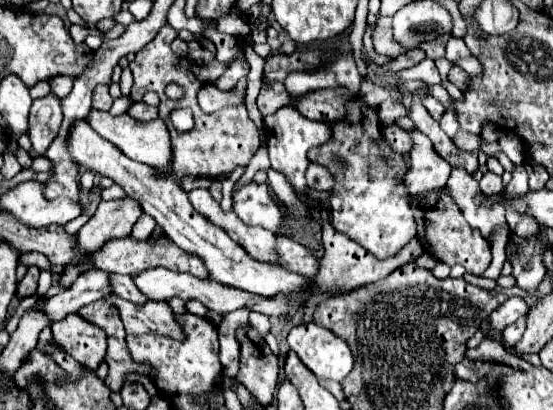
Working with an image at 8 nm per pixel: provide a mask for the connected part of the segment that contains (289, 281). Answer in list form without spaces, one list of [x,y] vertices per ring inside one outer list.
[[[75,120],[71,124],[65,144],[67,144],[67,152],[73,156],[73,160],[77,160],[79,166],[111,178],[127,192],[127,196],[135,198],[141,204],[143,212],[147,212],[157,220],[157,224],[181,250],[199,256],[205,262],[211,274],[211,280],[233,288],[241,288],[253,294],[261,294],[261,296],[275,296],[279,292],[295,292],[305,288],[307,280],[303,276],[289,272],[285,268],[271,268],[271,264],[253,260],[231,236],[227,236],[227,232],[221,226],[213,224],[211,220],[207,220],[207,216],[203,216],[193,208],[193,204],[189,202],[189,194],[175,180],[157,178],[151,166],[133,162],[131,158],[123,156],[119,148],[103,140],[85,120]]]

